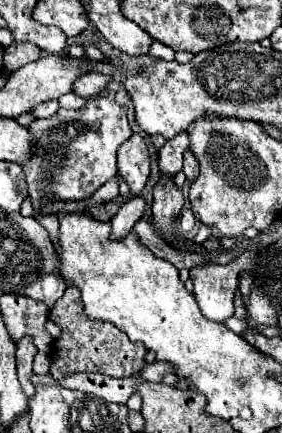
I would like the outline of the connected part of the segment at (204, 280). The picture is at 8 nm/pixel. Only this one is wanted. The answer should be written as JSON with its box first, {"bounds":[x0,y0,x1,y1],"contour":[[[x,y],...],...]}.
{"bounds":[190,252,263,321],"contour":[[[244,252],[228,265],[208,263],[190,269],[194,283],[194,297],[200,305],[204,317],[212,321],[226,321],[234,315],[234,291],[238,285],[238,273],[242,269],[254,267],[262,261],[263,255]]]}

